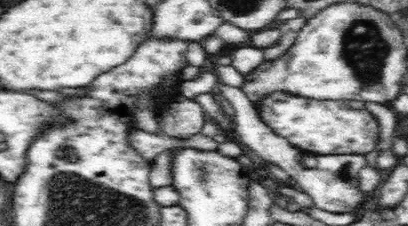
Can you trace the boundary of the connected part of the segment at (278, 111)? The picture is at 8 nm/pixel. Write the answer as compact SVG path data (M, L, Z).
M287 90L263 94L255 105L265 124L303 152L318 154L367 154L379 144L378 120L367 109L353 110L343 99L307 98Z

